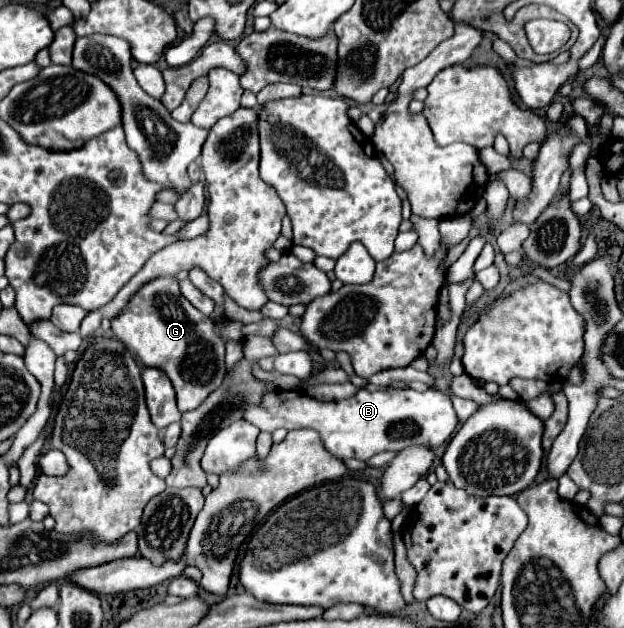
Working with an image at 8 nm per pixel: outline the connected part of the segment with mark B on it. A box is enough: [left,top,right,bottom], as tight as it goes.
[245,387,459,461]

